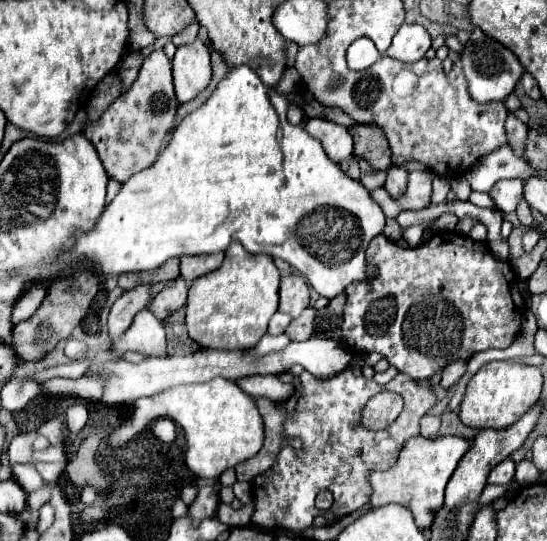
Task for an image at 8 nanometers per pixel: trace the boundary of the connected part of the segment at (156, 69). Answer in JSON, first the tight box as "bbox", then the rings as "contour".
{"bbox":[85,49,179,183],"contour":[[[163,49],[153,51],[149,57],[145,57],[139,77],[131,89],[115,99],[115,103],[109,105],[97,123],[89,123],[85,127],[85,137],[95,145],[105,171],[119,183],[125,183],[131,175],[151,167],[167,141],[167,133],[173,127],[179,105],[173,91],[171,66],[172,62],[167,59]]]}

